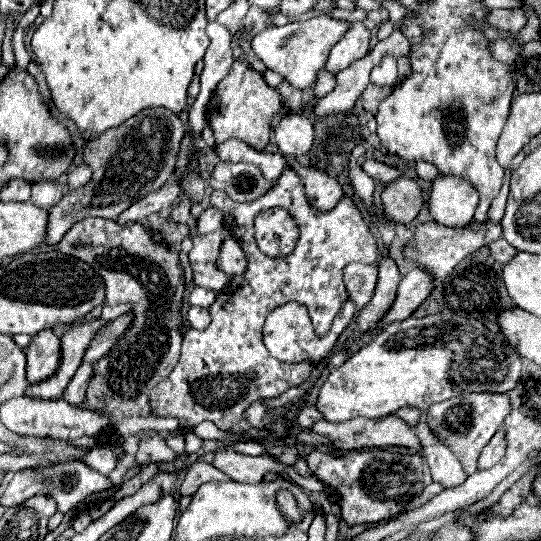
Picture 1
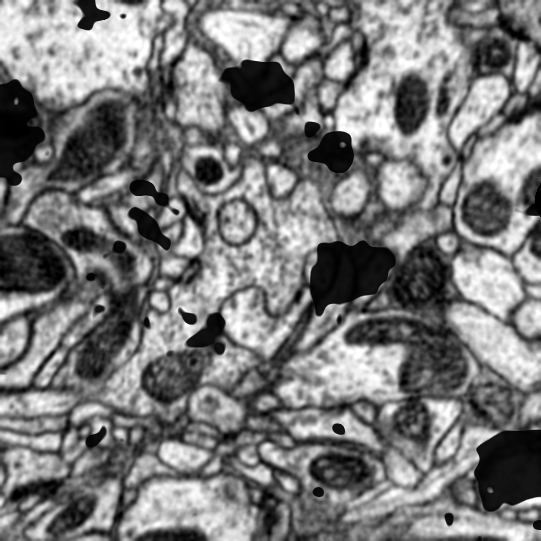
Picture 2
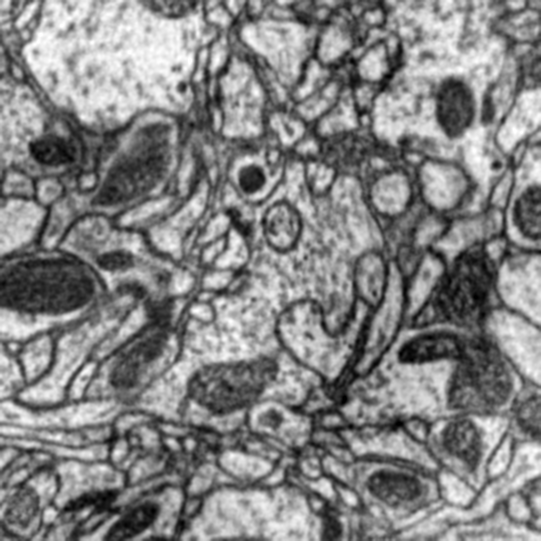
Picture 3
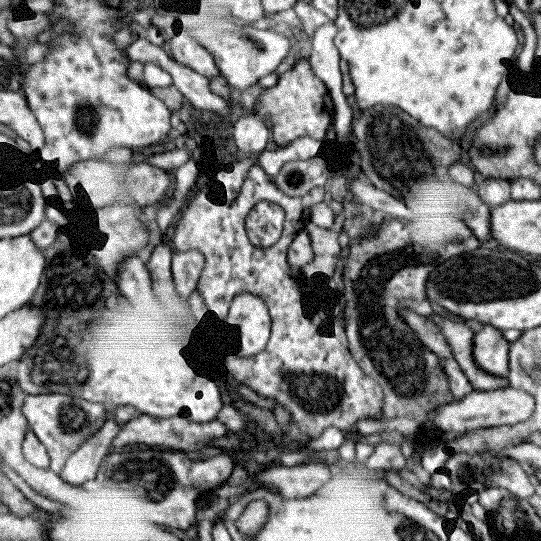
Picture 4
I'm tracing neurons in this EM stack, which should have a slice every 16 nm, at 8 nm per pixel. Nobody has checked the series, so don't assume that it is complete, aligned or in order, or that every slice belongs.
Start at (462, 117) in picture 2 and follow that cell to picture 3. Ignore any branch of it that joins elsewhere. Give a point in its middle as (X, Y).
(533, 107)

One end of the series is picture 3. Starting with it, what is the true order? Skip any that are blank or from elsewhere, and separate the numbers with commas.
3, 2, 1, 4

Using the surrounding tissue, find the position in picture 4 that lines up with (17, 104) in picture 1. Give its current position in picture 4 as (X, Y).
(528, 103)

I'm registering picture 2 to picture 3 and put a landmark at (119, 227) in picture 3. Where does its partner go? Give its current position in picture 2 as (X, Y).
(78, 203)

